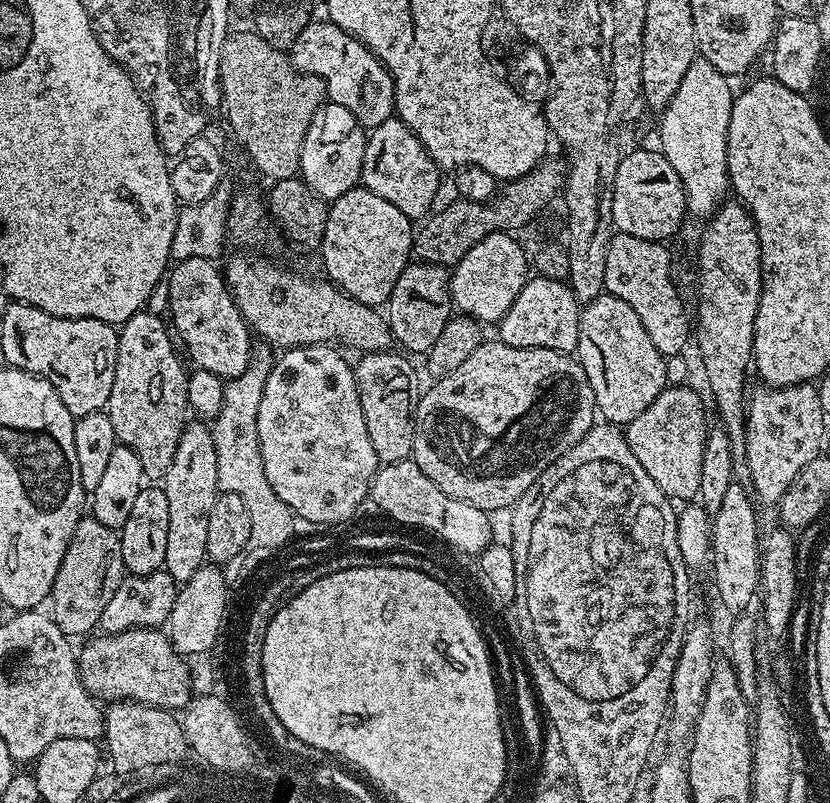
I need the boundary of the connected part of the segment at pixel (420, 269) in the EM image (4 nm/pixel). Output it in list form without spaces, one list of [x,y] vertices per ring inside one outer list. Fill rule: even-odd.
[[[423,262],[409,263],[398,282],[394,282],[394,290],[386,305],[386,317],[393,341],[397,345],[400,343],[399,347],[405,353],[427,354],[434,342],[438,342],[438,334],[442,334],[446,322],[451,320],[453,315],[449,269]]]

